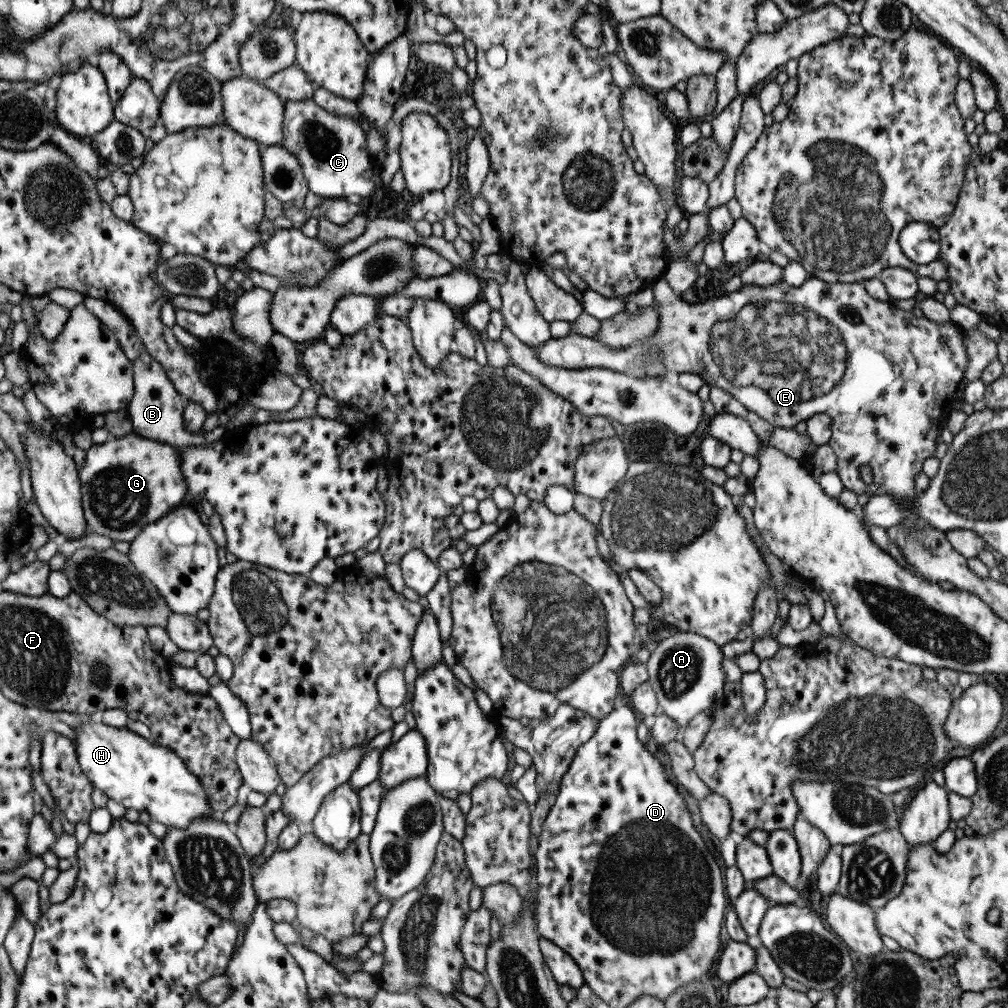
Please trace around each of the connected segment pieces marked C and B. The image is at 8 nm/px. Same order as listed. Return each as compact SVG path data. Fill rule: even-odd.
M313 99L284 102L284 122L282 128L282 139L280 145L296 156L301 167L302 175L309 192L329 199L358 199L373 192L375 186L374 177L376 168L369 162L366 151L367 128L358 118L339 117L328 113L324 108L317 106Z
M143 348L132 362L133 394L126 412L131 422L132 433L139 437L166 443L175 448L197 448L203 444L213 444L225 437L225 428L217 426L215 429L203 433L203 430L189 433L183 423L183 409L185 400L169 382L162 366Z

